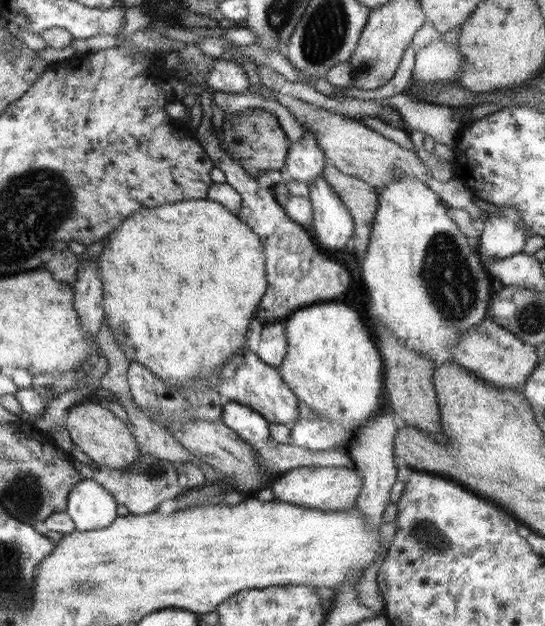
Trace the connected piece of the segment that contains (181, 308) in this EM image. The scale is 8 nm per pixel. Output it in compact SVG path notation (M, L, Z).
M209 199L187 200L147 208L123 219L116 230L110 233L109 242L105 244L103 251L98 257L99 278L102 282L103 302L101 307L104 311L104 322L110 326L112 337L118 347L127 355L131 361L138 362L154 375L157 375L163 382L182 387L190 385L200 378L208 380L213 385L218 375L218 370L228 363L229 357L233 354L241 354L247 347L245 334L251 318L259 310L257 304L261 304L261 298L265 296L268 282L266 278L266 256L259 236L243 224L237 213L232 213L227 208Z

